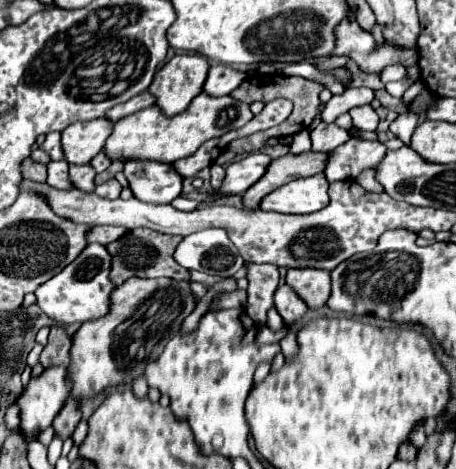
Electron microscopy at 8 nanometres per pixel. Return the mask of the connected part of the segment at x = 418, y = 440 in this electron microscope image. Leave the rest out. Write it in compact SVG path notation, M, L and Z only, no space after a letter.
M423 422L413 426L413 434L409 434L409 440L413 442L415 448L421 448L425 444L425 424Z

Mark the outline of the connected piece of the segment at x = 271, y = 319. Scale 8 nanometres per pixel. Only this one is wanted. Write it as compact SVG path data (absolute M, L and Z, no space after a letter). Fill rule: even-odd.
M273 306L267 313L266 326L273 331L278 331L285 326L285 322L282 322L281 316L278 314L276 308Z

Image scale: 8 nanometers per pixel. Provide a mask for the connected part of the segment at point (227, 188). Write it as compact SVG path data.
M249 154L241 158L239 162L233 162L227 166L227 176L223 184L219 186L219 194L243 194L247 188L251 188L269 166L269 156L265 154Z

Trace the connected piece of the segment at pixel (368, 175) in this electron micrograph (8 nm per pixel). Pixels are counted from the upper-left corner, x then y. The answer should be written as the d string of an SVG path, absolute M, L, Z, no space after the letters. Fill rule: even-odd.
M369 168L369 170L363 170L359 176L357 176L357 182L365 188L365 190L369 190L369 192L385 192L385 188L377 182L377 178L375 178L375 168Z

